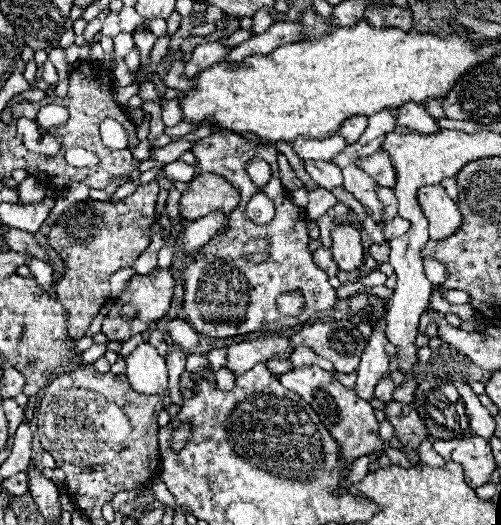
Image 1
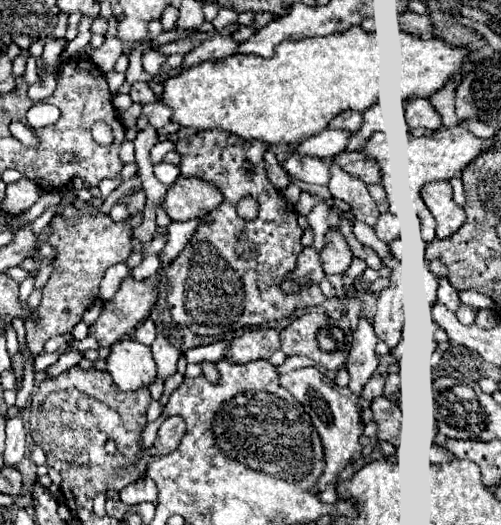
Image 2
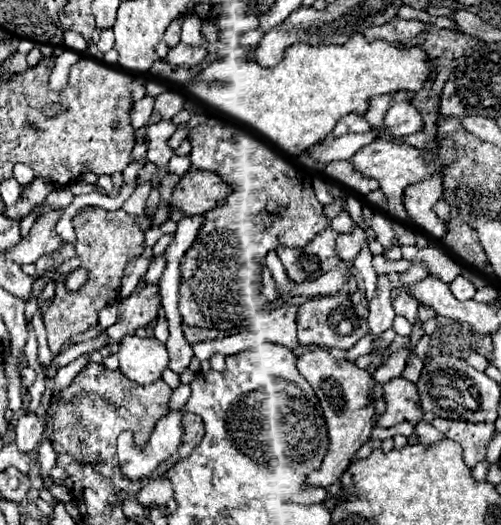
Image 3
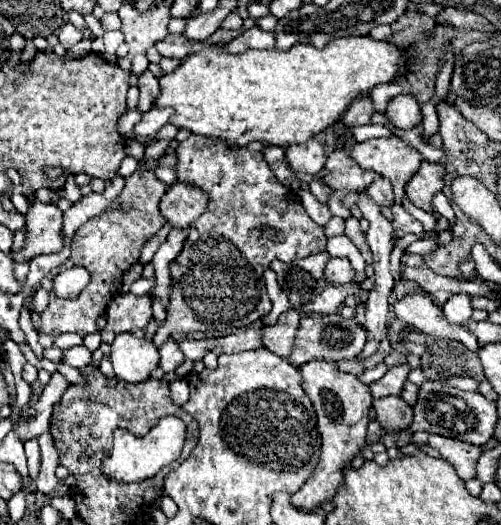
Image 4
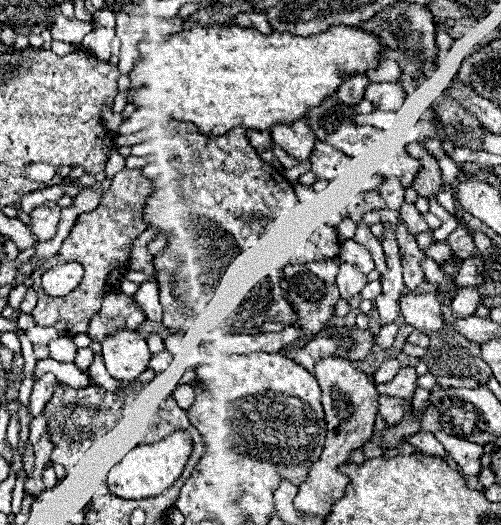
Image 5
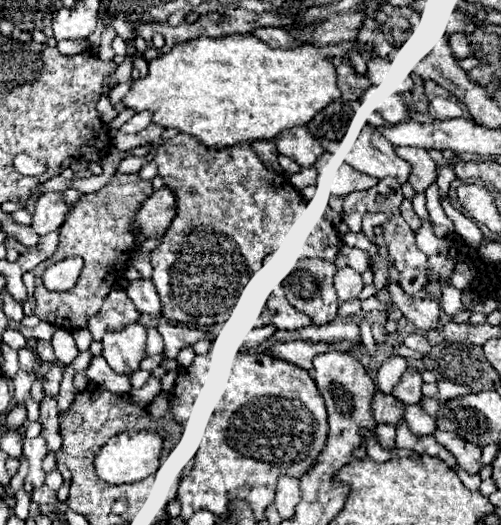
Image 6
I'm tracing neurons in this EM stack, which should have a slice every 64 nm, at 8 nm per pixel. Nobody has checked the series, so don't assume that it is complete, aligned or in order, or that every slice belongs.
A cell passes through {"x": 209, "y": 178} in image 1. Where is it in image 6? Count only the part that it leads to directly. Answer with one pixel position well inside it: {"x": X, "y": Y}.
{"x": 155, "y": 217}

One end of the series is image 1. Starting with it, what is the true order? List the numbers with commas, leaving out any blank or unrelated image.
1, 2, 3, 4, 5, 6

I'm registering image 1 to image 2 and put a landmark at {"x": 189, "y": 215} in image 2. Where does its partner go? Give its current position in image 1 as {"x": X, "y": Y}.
{"x": 199, "y": 215}

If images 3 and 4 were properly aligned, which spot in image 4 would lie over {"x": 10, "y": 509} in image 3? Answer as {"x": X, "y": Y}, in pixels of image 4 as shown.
{"x": 8, "y": 507}

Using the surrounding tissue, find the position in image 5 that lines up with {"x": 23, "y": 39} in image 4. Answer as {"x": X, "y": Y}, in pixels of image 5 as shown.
{"x": 17, "y": 39}

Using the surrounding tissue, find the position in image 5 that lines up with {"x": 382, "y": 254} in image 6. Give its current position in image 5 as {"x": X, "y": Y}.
{"x": 385, "y": 253}

